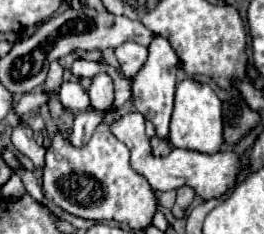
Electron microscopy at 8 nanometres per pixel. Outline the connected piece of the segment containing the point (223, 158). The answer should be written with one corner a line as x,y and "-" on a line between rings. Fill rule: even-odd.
130,112
122,118
118,118
112,124
112,132
118,140
122,140
130,148
130,166
138,174
142,174
150,182
150,188
156,192
176,190
176,188
188,184
204,200
216,198
232,186
232,182
236,180
236,174
240,170
238,156
234,152
216,152
216,154
208,156
208,154
200,154
200,152
192,152
192,150
174,148
172,154
168,154
168,156
154,156
150,150
150,138
144,132
144,116
140,112

